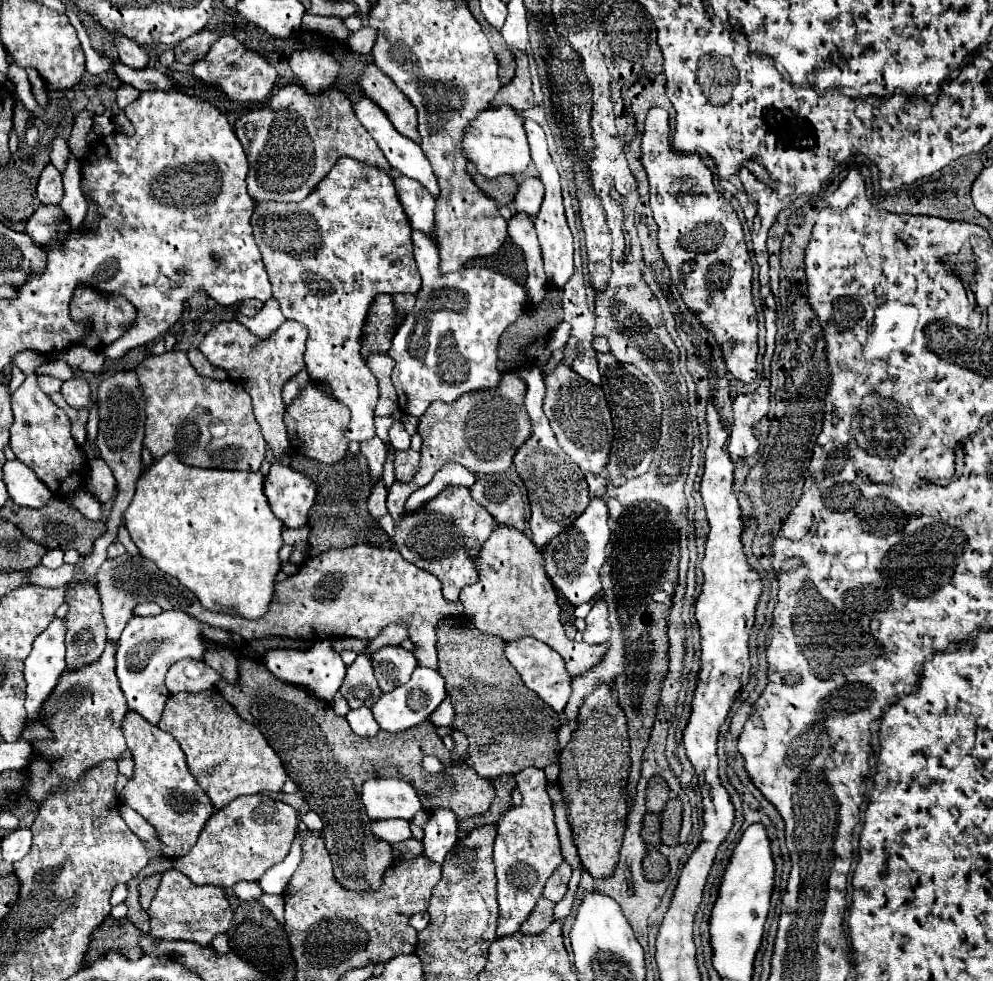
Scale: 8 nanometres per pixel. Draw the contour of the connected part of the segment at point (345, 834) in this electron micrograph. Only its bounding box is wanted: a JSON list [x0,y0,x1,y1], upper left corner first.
[215,658,495,892]

